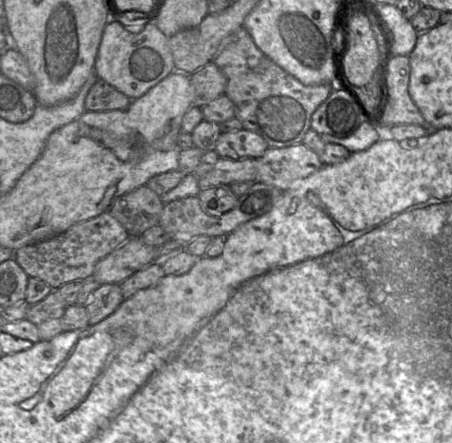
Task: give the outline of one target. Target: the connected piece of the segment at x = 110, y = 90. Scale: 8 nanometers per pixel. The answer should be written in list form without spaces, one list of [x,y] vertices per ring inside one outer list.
[[[98,79],[85,99],[86,111],[111,111],[126,109],[131,99],[105,81]]]

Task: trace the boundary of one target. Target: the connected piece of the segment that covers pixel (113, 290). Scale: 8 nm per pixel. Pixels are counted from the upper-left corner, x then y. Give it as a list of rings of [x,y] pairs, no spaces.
[[[101,284],[93,292],[85,306],[89,324],[94,325],[112,314],[123,302],[124,297],[119,284]]]

